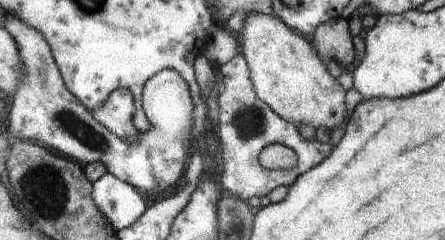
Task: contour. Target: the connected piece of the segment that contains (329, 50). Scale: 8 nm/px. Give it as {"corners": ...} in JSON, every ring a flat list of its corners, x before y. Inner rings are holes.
{"corners":[[346,16,327,21,319,25,313,35,315,53,337,61,344,68,352,67,356,56,348,23]]}

